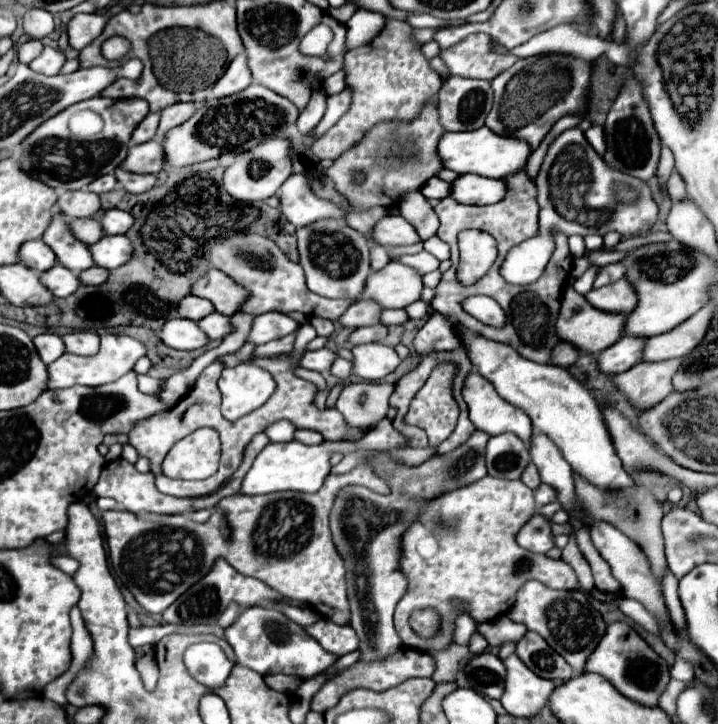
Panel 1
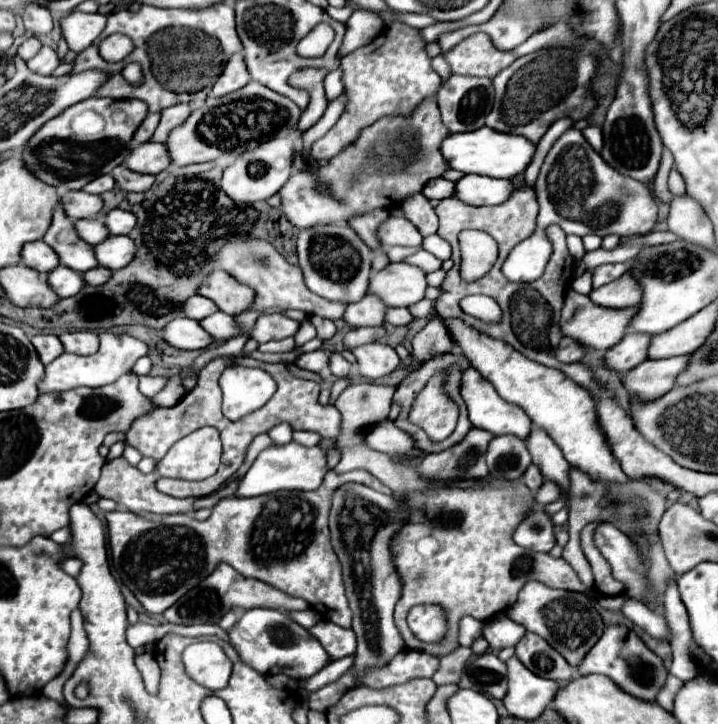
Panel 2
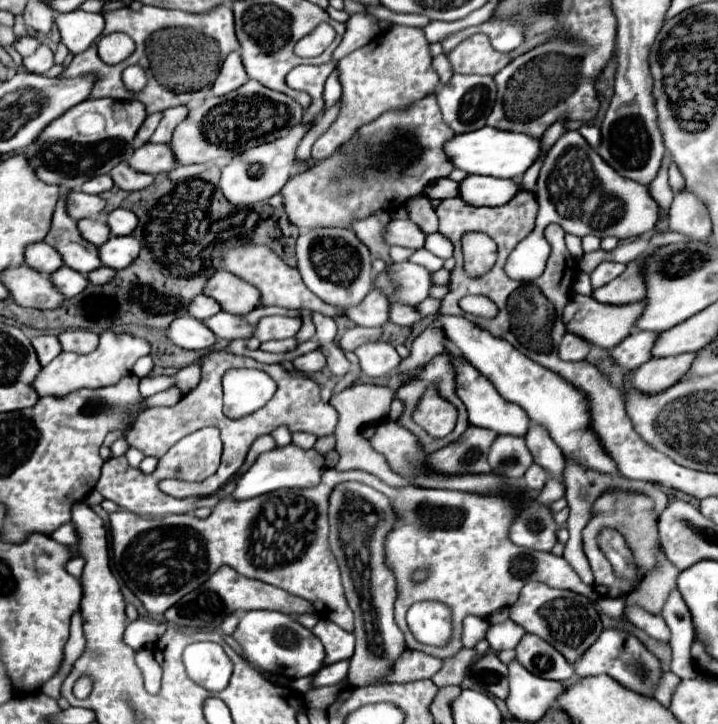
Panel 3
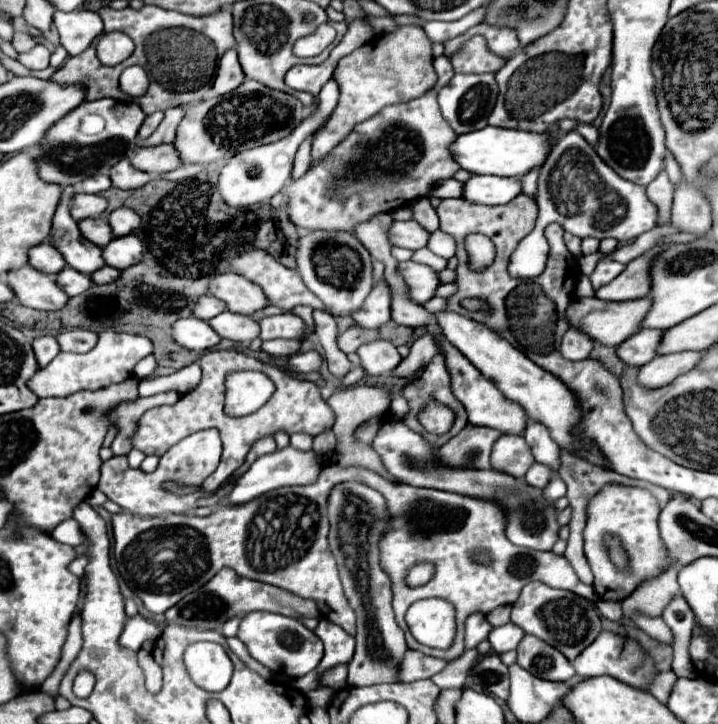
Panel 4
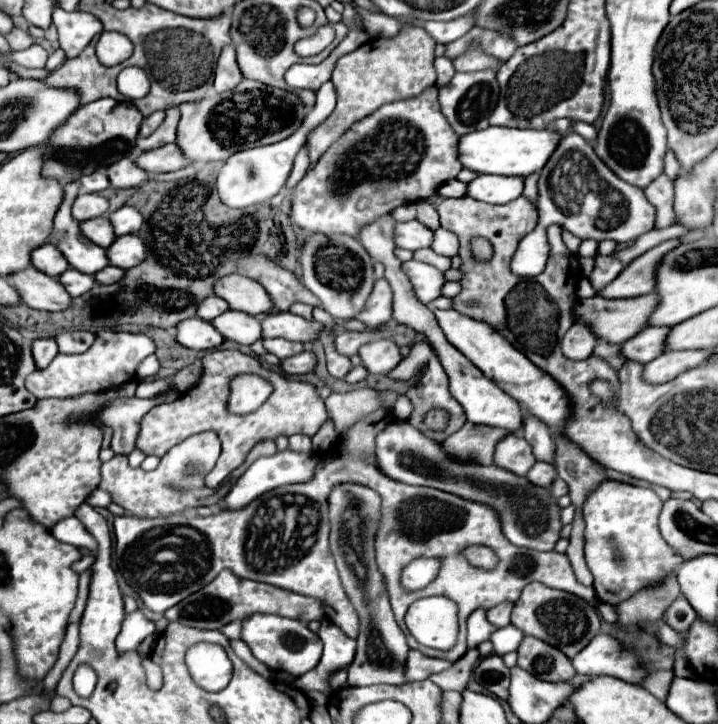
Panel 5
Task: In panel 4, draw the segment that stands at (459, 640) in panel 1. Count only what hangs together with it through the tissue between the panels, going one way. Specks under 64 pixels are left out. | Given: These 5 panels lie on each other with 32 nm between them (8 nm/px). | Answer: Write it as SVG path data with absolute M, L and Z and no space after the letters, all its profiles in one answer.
M484 614L468 616L468 620L466 620L466 634L464 634L466 648L476 648L478 642L486 640L486 636L488 636L490 630L492 630L492 626L488 624L488 620L486 620Z

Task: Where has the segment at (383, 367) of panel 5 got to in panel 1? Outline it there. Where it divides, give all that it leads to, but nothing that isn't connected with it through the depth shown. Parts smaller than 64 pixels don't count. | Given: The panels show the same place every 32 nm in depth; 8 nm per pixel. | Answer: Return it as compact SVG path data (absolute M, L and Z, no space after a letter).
M369 343L356 346L352 349L354 354L354 374L362 380L380 380L396 370L400 364L398 354L394 348L381 343Z

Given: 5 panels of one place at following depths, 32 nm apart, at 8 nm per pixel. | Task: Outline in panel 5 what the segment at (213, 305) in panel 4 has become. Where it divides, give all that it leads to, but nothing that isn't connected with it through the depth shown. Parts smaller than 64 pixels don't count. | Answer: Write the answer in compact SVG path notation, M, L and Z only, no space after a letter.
M208 296L208 298L204 298L204 300L198 304L196 316L202 318L202 320L214 320L218 314L222 314L222 312L226 312L226 310L228 310L228 306L226 306L226 302L224 302L222 298L218 298L218 296Z

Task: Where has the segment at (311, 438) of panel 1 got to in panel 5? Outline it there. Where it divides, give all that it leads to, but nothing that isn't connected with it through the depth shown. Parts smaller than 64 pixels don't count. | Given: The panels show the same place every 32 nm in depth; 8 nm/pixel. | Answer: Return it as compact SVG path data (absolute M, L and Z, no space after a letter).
M294 434L290 436L290 448L298 452L310 452L312 450L312 438L306 434Z

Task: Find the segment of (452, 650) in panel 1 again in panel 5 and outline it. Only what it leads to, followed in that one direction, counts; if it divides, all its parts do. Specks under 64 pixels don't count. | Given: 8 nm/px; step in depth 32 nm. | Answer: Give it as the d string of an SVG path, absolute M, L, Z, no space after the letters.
M468 650L450 668L446 668L440 674L434 674L432 682L436 686L440 686L442 690L458 690L458 692L462 692L466 688L466 684L468 684L468 678L470 678L474 666L478 664L478 660L480 660L478 650Z

